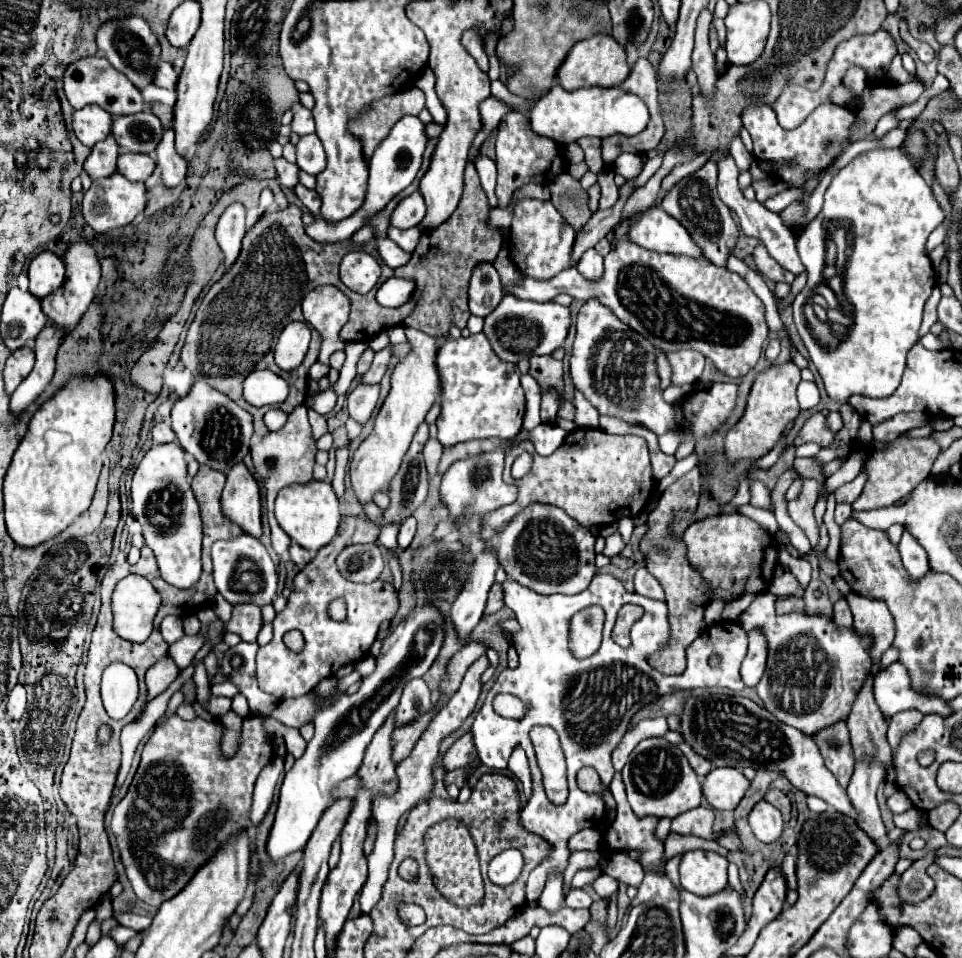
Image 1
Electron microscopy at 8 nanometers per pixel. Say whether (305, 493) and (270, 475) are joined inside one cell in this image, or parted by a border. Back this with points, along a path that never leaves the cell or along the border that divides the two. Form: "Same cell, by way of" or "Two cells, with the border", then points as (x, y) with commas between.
Two cells, with the border (291, 541), (288, 534), (280, 528), (275, 517), (277, 495), (280, 493), (280, 490), (283, 490), (290, 484), (311, 482), (313, 479)

